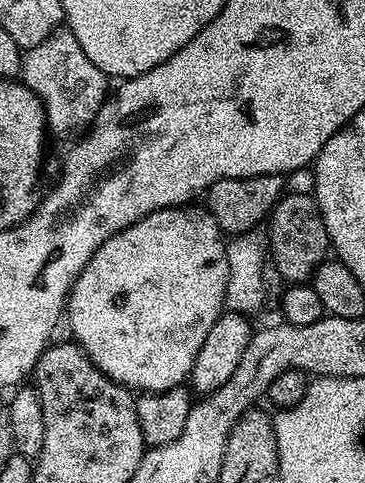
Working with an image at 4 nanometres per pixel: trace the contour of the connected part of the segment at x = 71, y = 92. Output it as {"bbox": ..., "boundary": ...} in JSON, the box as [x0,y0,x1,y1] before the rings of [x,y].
{"bbox":[19,29,110,141],"boundary":[[[57,29],[53,35],[46,37],[46,41],[42,41],[42,45],[34,45],[21,54],[19,78],[43,103],[47,130],[67,141],[87,132],[110,95],[109,76],[104,75],[102,69],[86,57],[86,53],[82,53],[78,37],[67,29]]]}

